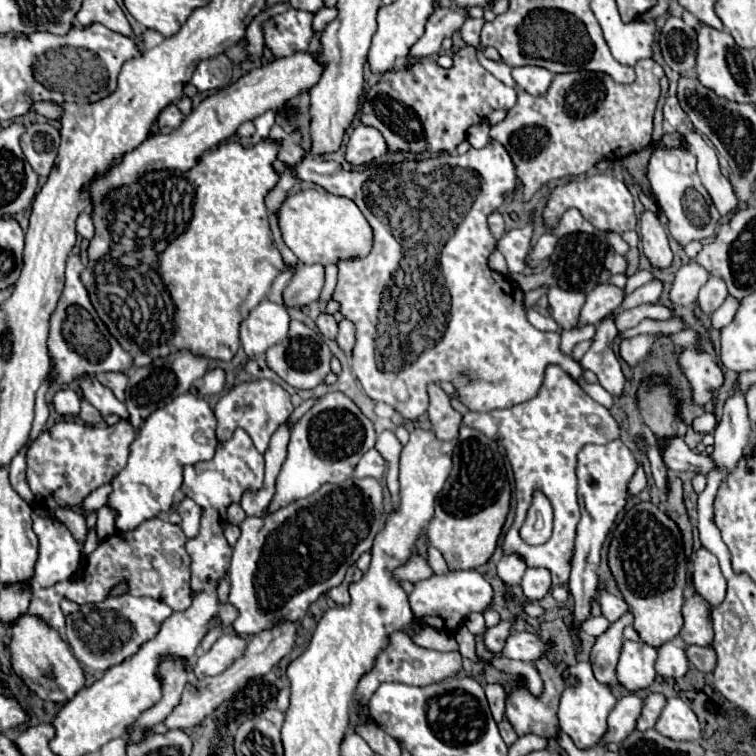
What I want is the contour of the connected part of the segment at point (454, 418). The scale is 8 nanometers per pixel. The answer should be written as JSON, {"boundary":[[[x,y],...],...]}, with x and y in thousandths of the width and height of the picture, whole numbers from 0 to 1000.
{"boundary":[[[567,508],[567,556],[573,571],[583,582],[604,582],[610,548],[597,537],[594,524],[583,516],[581,508]]]}

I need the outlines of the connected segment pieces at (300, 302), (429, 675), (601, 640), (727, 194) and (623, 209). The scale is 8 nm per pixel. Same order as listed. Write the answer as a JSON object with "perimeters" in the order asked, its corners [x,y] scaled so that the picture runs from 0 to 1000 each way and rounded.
{"perimeters":[[[[401,349],[390,357],[385,373],[374,384],[374,402],[380,407],[401,407],[417,399],[427,381],[427,352]]],[[[520,836],[515,857],[509,857],[499,868],[499,876],[491,884],[491,889],[485,889],[475,899],[475,907],[470,913],[470,931],[472,934],[464,939],[462,966],[470,966],[470,960],[485,958],[491,952],[485,931],[488,931],[488,923],[493,921],[493,915],[501,910],[501,905],[507,905],[507,902],[530,902],[530,905],[541,905],[541,907],[567,907],[567,905],[586,902],[589,897],[602,894],[607,886],[610,886],[610,865],[607,862],[578,862],[578,860],[557,857],[544,847],[544,841],[538,836]]],[[[829,810],[821,815],[816,823],[808,823],[808,828],[787,844],[787,852],[782,857],[782,881],[784,892],[795,905],[813,907],[813,881],[821,865],[821,852],[824,852],[824,831],[837,823],[837,812]]],[[[909,172],[906,185],[909,185],[909,190],[914,193],[914,201],[922,209],[925,235],[927,235],[930,246],[935,249],[938,259],[943,262],[946,275],[954,280],[954,286],[964,283],[970,275],[975,275],[975,262],[970,259],[970,249],[967,249],[964,238],[951,225],[946,198],[919,172]]],[[[808,230],[776,233],[774,238],[737,246],[721,272],[721,299],[731,302],[737,296],[737,291],[742,288],[742,283],[747,278],[753,278],[755,272],[766,275],[769,283],[795,307],[806,307],[806,304],[829,307],[829,304],[840,304],[840,299],[843,299],[843,286],[837,278],[837,259],[835,259],[832,249],[827,246],[827,241]]]]}

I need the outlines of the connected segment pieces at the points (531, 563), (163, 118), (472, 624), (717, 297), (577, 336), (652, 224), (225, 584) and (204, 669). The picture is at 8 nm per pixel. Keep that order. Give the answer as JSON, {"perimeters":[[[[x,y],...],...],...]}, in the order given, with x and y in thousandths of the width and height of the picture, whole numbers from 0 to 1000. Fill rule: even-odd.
{"perimeters":[[[[726,484],[724,492],[721,492],[721,505],[716,511],[716,519],[705,529],[697,529],[694,534],[684,534],[684,537],[671,540],[671,542],[652,542],[652,545],[619,544],[612,549],[612,561],[620,563],[620,566],[628,566],[628,569],[639,571],[642,577],[652,579],[655,585],[660,585],[668,593],[671,606],[673,606],[676,619],[679,619],[681,648],[684,648],[684,680],[681,680],[679,696],[668,706],[665,733],[689,735],[694,741],[697,751],[724,751],[729,757],[731,775],[750,772],[753,770],[753,754],[755,754],[755,738],[758,738],[758,730],[761,730],[761,701],[763,701],[763,690],[769,685],[766,667],[763,667],[763,630],[761,630],[763,598],[774,587],[803,587],[806,582],[819,579],[816,558],[811,556],[811,550],[806,548],[806,542],[800,537],[795,537],[792,532],[787,532],[784,526],[776,524],[769,516],[769,511],[750,492],[745,492],[737,484]],[[708,651],[718,651],[724,656],[724,661],[731,669],[731,680],[734,680],[734,685],[731,685],[731,709],[718,722],[700,722],[687,709],[687,698],[692,696],[692,690],[697,685],[697,675],[702,669],[702,661],[705,661]]],[[[224,138],[224,140],[216,143],[216,148],[210,151],[210,167],[237,169],[242,159],[245,159],[245,153],[239,151],[239,146],[237,146],[231,138]]],[[[620,812],[618,820],[615,820],[615,828],[620,831],[623,839],[634,839],[642,833],[642,820],[639,820],[639,812]]],[[[940,365],[935,370],[935,376],[925,384],[925,394],[922,394],[922,407],[930,418],[940,418],[956,399],[959,394],[964,392],[962,381],[959,381],[959,373],[954,368],[946,368]]],[[[779,431],[779,434],[761,434],[761,437],[745,437],[742,439],[742,463],[747,468],[755,468],[758,458],[769,450],[782,450],[784,447],[784,439],[787,439],[787,431]]],[[[851,280],[845,291],[848,302],[848,320],[851,320],[851,333],[858,341],[864,354],[885,354],[890,347],[890,333],[882,320],[882,307],[874,299],[869,283],[864,280]]],[[[298,759],[290,770],[287,770],[287,791],[290,791],[290,799],[300,799],[300,791],[303,791],[303,759]]],[[[298,836],[282,854],[276,862],[263,865],[255,892],[261,897],[271,897],[271,894],[287,894],[292,892],[308,873],[313,873],[313,868],[319,868],[319,862],[324,862],[324,847],[313,839],[303,839]]]]}

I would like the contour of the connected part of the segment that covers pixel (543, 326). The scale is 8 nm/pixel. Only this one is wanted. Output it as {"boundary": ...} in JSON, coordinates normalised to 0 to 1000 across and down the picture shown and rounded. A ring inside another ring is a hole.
{"boundary":[[[697,410],[697,421],[700,421],[700,426],[708,431],[708,434],[713,434],[713,437],[718,437],[718,439],[739,439],[739,431],[737,431],[737,426],[731,423],[731,421],[724,421],[724,418],[716,418],[713,413],[708,413],[708,410]]]}

